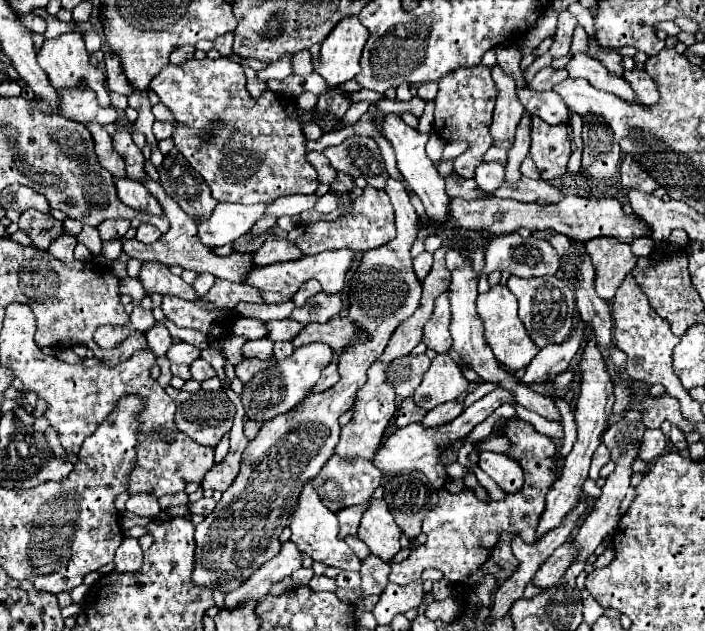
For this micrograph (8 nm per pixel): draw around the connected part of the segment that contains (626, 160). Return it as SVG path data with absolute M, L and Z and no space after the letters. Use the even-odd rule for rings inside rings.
M625 155L619 165L619 181L623 189L639 189L647 193L659 187L659 183L629 155Z

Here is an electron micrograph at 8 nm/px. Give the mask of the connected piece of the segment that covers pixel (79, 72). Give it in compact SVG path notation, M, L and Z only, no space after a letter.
M67 33L57 39L45 41L41 51L37 53L37 61L43 67L43 71L49 75L49 81L55 89L81 89L83 87L83 89L95 91L101 105L111 103L107 95L107 87L105 87L105 73L91 65L89 53L85 51L85 45L83 45L83 37L79 33Z

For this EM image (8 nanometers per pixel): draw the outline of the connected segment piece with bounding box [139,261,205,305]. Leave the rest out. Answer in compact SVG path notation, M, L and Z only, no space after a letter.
M145 261L139 273L139 281L143 283L147 295L161 293L161 295L175 295L183 297L187 301L197 301L197 305L205 305L199 295L193 291L191 285L187 285L181 277L173 275L169 271L169 265L159 261Z

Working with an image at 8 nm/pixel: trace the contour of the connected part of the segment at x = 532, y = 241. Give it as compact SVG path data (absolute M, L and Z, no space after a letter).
M519 233L509 235L497 235L485 245L485 265L481 275L489 275L493 271L507 271L517 277L543 277L543 275L555 275L561 267L561 257L555 253L555 249L549 245L549 241L537 239L537 237L521 237Z

